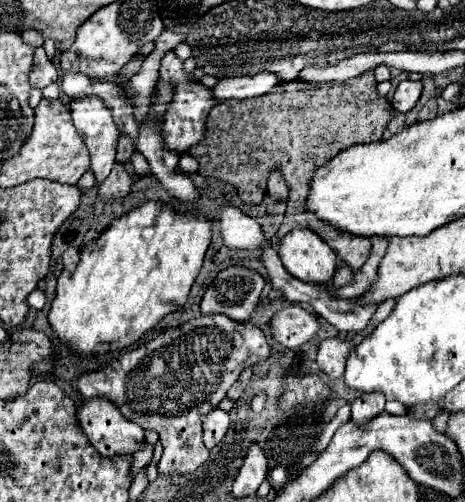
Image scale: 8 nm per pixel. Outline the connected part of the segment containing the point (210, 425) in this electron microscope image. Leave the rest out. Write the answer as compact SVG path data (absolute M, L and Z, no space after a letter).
M216 408L211 411L203 420L203 440L207 448L213 448L217 446L223 436L225 436L225 430L229 428L229 414L223 412L221 408Z

